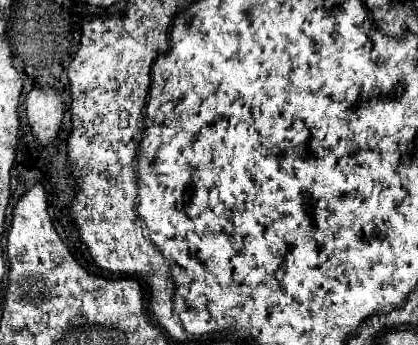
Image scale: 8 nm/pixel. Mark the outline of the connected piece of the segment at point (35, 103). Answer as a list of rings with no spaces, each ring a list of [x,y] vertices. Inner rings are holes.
[[[34,88],[26,96],[26,116],[38,146],[48,146],[56,140],[64,118],[64,102],[60,92],[52,88]]]

